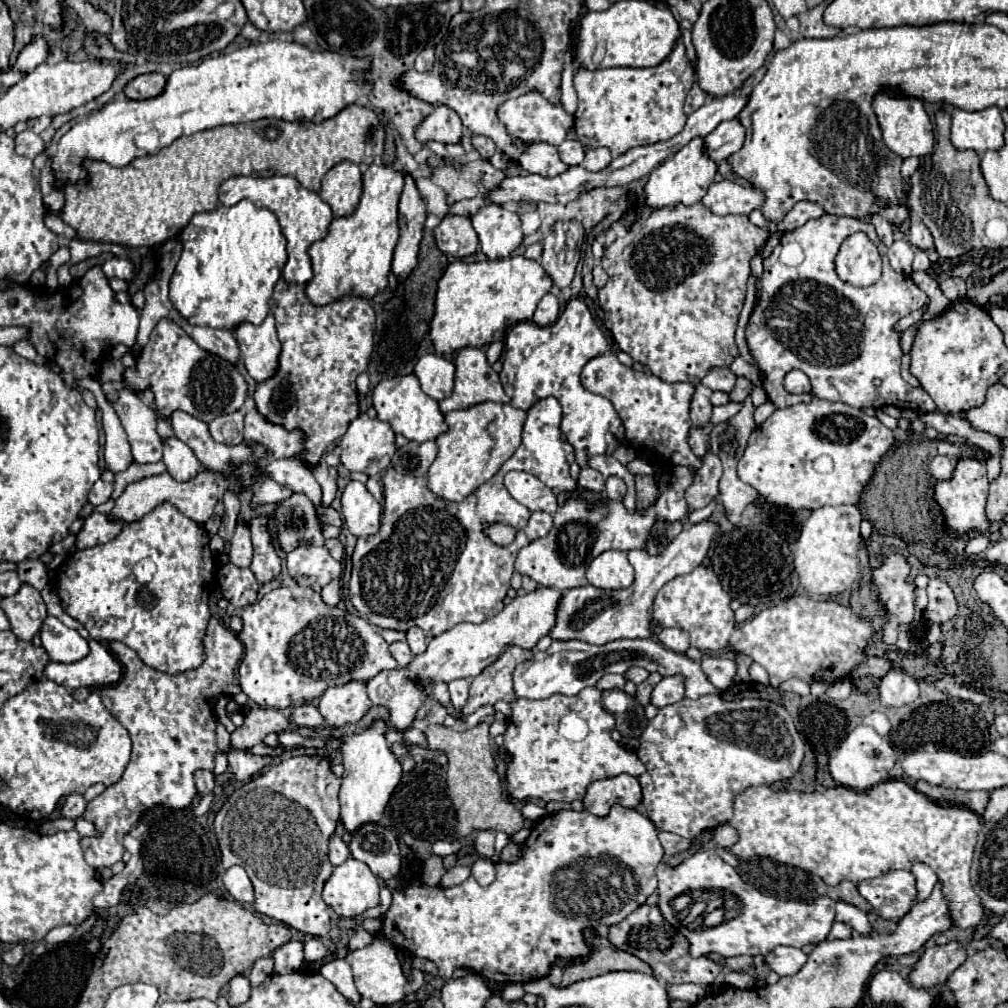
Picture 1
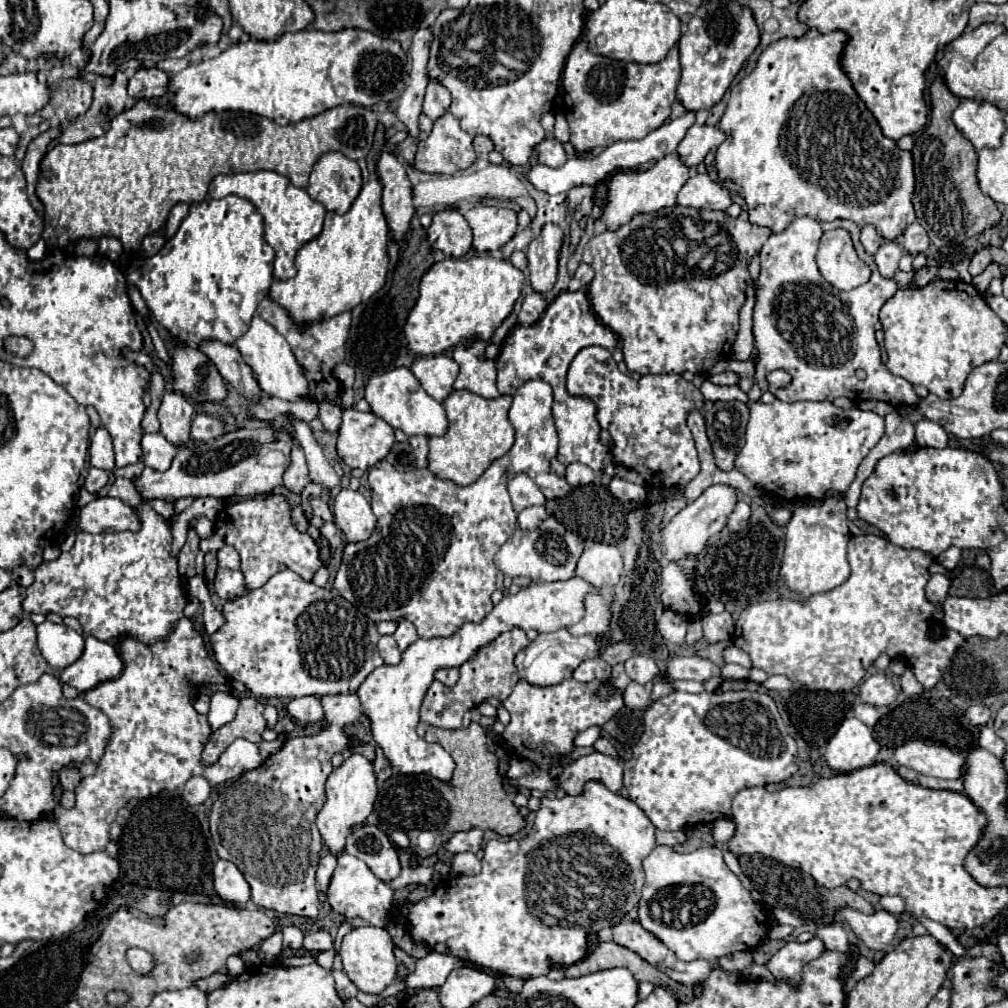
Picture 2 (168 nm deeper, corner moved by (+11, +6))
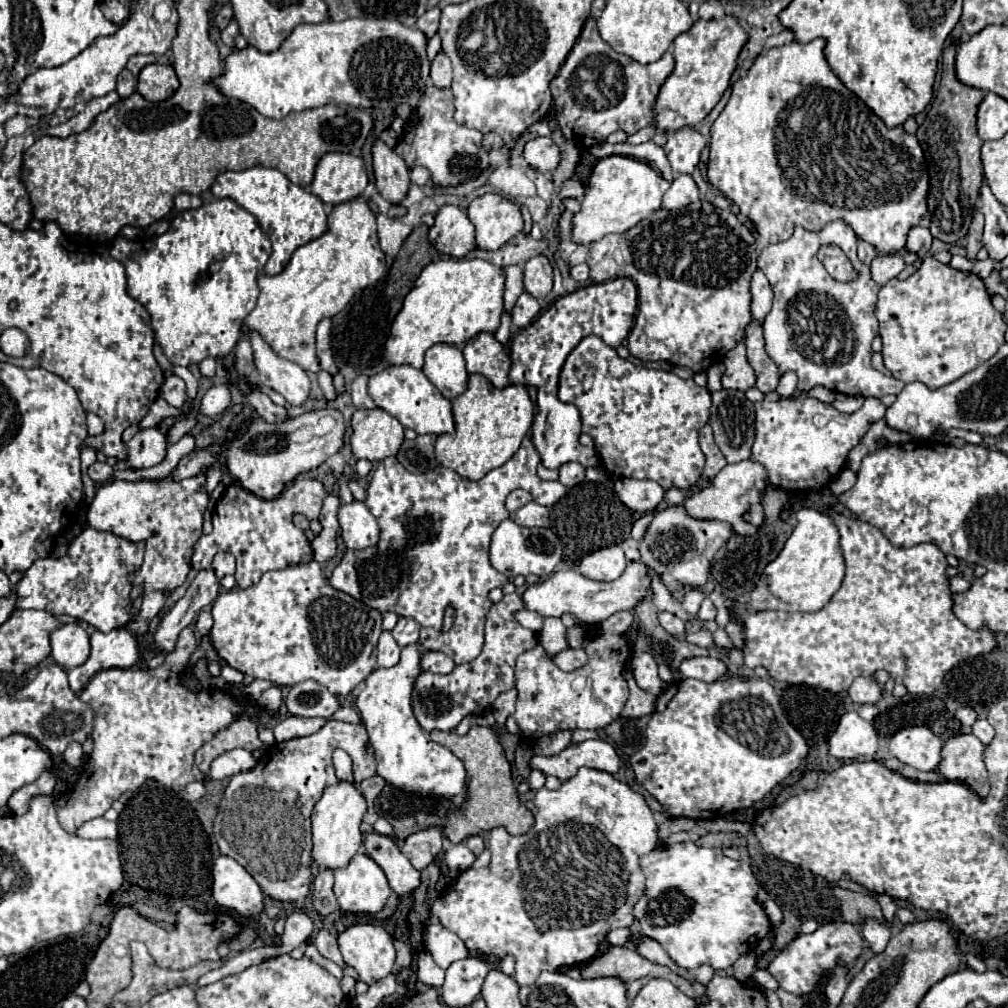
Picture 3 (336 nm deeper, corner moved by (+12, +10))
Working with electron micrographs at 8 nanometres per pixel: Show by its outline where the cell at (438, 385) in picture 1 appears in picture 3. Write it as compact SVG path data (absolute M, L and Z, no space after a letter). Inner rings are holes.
M440 343L430 347L426 351L422 371L426 373L428 381L450 401L466 389L468 371L462 351L456 345Z

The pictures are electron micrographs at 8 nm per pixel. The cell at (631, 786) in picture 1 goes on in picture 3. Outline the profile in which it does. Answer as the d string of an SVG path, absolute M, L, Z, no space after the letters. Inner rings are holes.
M598 739L598 741L582 741L580 745L568 745L562 753L554 757L532 755L528 767L538 769L546 775L554 775L560 781L568 781L578 773L580 767L590 767L616 775L620 769L620 759L610 743Z

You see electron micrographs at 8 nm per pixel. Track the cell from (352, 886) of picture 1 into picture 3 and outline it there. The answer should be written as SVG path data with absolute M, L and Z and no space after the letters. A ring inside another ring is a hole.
M362 851L346 867L336 869L334 877L338 905L350 913L378 913L392 893L384 871Z

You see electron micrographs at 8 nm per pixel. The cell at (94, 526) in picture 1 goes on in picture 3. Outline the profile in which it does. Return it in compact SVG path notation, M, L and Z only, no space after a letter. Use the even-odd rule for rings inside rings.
M206 471L198 477L172 481L170 477L164 481L140 481L140 483L126 483L126 481L112 481L102 485L90 507L88 507L88 525L98 531L110 531L118 537L128 541L146 541L146 555L144 565L138 573L130 575L134 585L144 585L144 601L142 609L132 623L128 623L128 631L132 633L146 633L148 623L160 611L166 601L164 589L174 589L184 583L190 571L190 555L192 547L202 535L202 515L208 505L208 495L202 493L202 483L206 479Z

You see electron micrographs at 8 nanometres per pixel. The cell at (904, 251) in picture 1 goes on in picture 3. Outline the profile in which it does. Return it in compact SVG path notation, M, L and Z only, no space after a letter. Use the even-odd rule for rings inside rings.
M884 253L884 255L876 255L874 261L870 263L872 269L872 279L878 285L888 283L890 279L898 277L898 273L904 269L904 259L898 253Z

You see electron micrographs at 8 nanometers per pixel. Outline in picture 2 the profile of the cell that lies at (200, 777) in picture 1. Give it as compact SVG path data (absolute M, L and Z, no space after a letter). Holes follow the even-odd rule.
M191 777L185 783L183 799L189 805L199 805L199 803L205 803L209 799L209 793L211 793L211 787L209 787L209 783L207 783L205 777Z

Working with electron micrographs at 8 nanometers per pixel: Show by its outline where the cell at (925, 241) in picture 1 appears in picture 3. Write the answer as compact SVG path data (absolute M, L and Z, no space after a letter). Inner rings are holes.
M928 227L910 229L906 249L922 259L922 267L908 281L886 283L880 289L876 319L884 345L884 365L892 375L904 383L922 381L930 389L940 389L976 369L998 351L1004 343L1006 321L992 307L982 279L932 259L930 243Z

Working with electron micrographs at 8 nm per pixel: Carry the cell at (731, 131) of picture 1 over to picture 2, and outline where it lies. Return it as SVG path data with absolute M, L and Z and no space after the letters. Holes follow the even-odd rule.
M693 125L689 127L687 135L683 137L683 141L677 147L677 155L679 159L687 165L687 167L697 167L705 155L709 153L709 149L721 145L725 141L725 133L719 127L711 127L711 125Z

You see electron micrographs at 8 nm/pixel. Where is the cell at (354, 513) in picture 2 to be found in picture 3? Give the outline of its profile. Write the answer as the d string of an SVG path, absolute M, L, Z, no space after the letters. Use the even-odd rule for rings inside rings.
M354 499L352 503L340 505L338 521L342 529L342 539L348 549L366 549L378 543L378 519L370 513L364 501Z

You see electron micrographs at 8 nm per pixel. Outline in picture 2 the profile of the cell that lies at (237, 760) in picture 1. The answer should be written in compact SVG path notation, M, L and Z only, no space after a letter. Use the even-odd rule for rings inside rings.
M179 619L173 631L153 645L125 639L121 643L121 657L125 669L119 677L83 693L85 703L101 709L111 721L111 737L97 763L97 771L85 777L75 789L77 799L73 809L57 805L53 811L65 845L79 853L105 849L109 843L109 827L129 799L145 799L163 789L181 795L183 785L193 775L204 775L210 785L219 785L229 779L239 779L245 771L257 769L263 763L255 743L237 739L215 765L201 765L199 757L211 727L207 717L201 717L193 709L195 687L201 683L223 683L225 679L189 619Z

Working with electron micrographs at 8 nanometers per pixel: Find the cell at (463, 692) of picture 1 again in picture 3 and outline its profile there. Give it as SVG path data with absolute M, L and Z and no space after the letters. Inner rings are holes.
M426 651L422 655L422 669L424 671L430 671L430 673L452 673L454 669L454 661L442 653L442 651Z

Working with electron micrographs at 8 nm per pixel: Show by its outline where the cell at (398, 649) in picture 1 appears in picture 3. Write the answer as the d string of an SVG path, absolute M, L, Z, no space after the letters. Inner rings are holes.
M384 631L378 641L378 663L376 667L394 667L400 661L400 647L390 635L390 631Z

